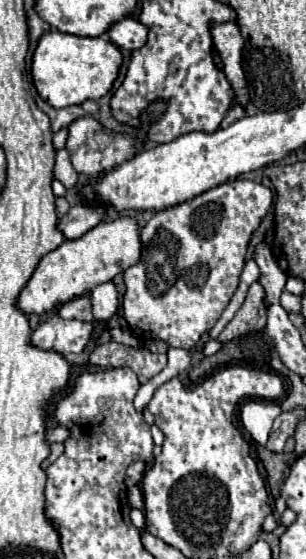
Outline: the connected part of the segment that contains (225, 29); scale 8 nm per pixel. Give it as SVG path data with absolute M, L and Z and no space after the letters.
M228 20L228 22L212 22L210 32L212 32L212 38L214 38L214 46L222 56L224 74L230 80L238 102L242 106L246 106L248 104L248 90L246 90L244 72L242 72L242 66L240 66L242 46L244 46L240 30L238 30L236 22Z

